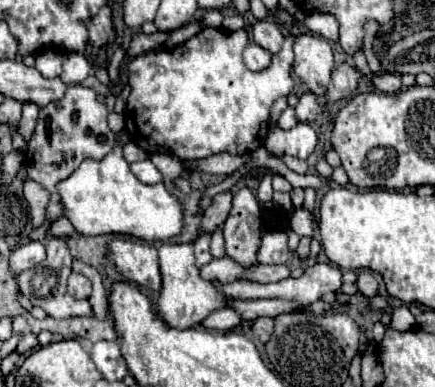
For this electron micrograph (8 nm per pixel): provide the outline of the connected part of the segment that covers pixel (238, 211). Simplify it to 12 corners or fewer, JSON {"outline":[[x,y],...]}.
{"outline":[[250,188],[234,192],[224,222],[226,254],[256,264],[260,204]]}

